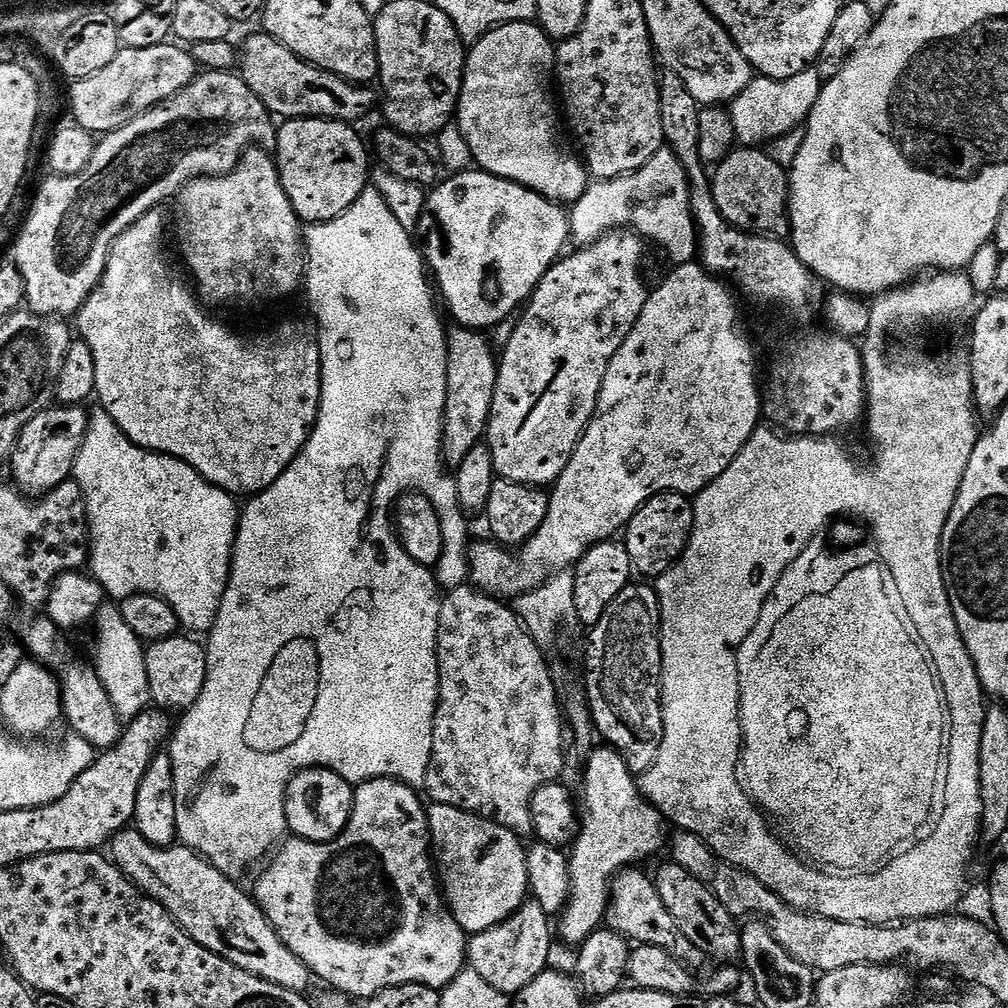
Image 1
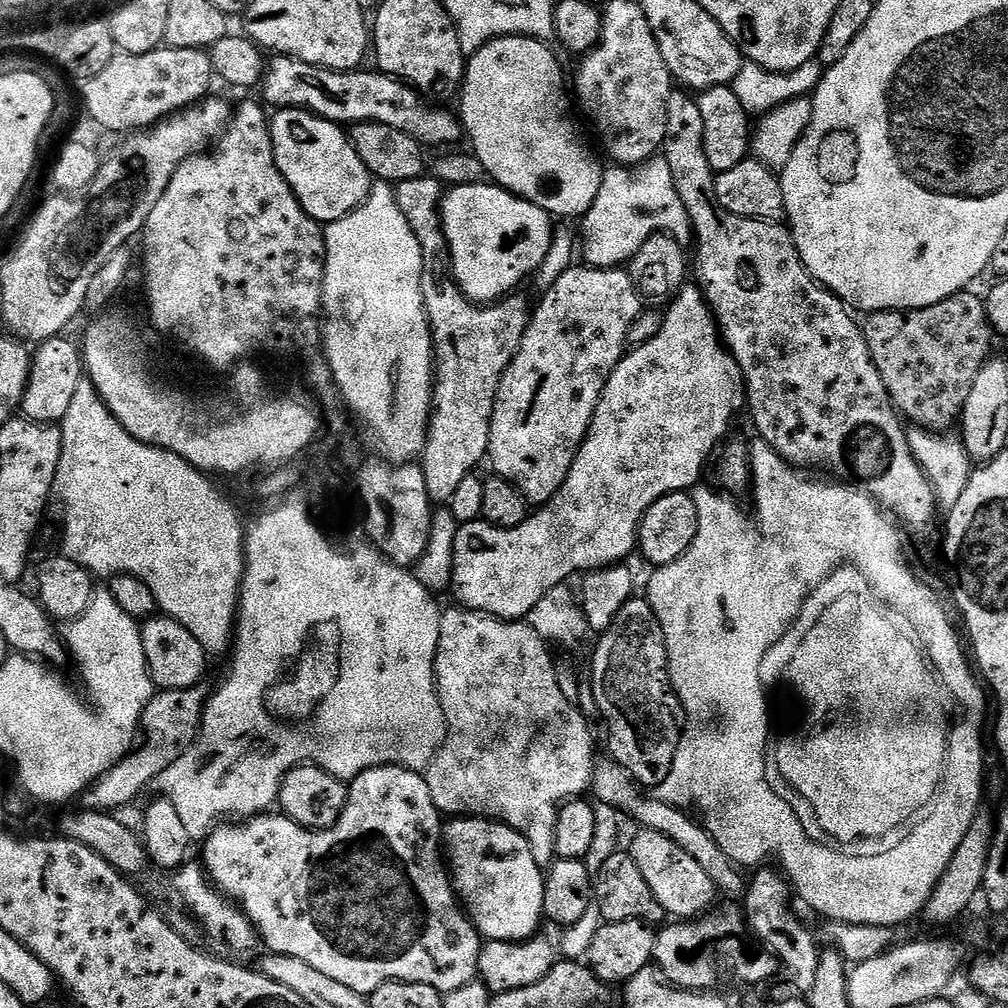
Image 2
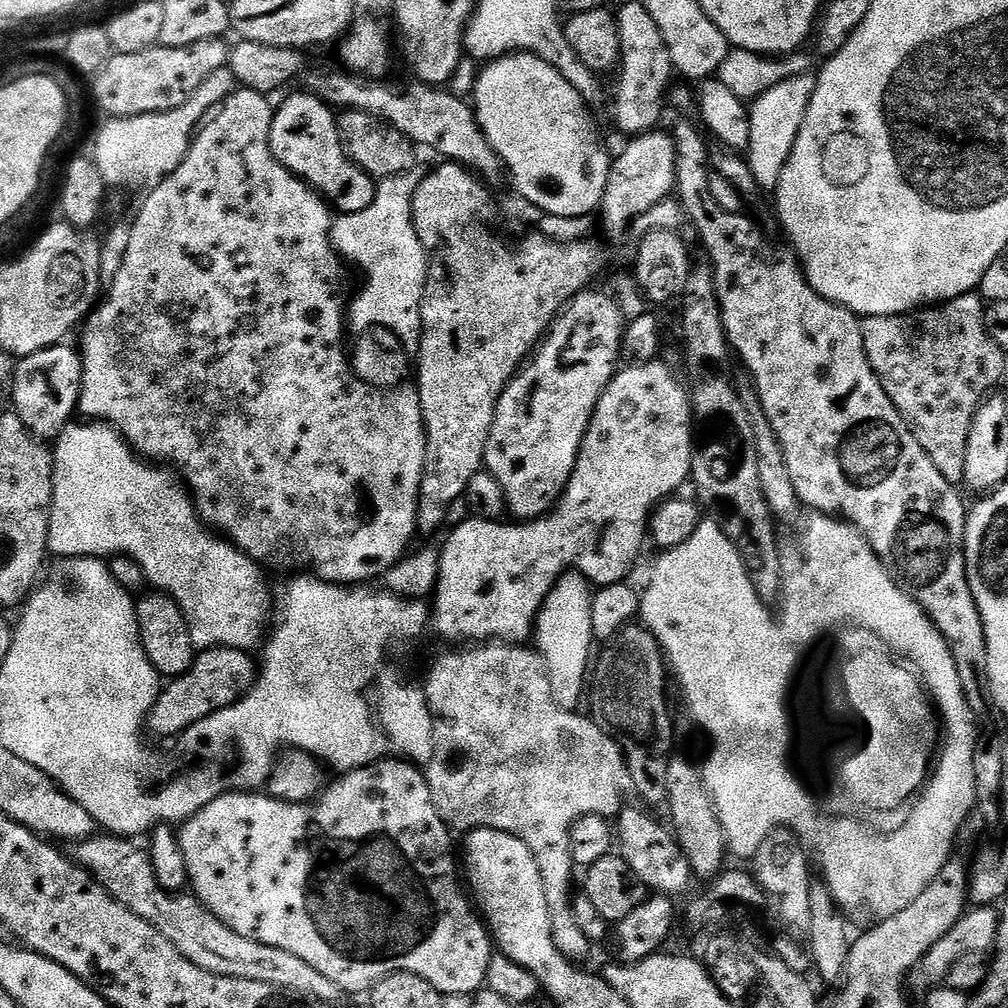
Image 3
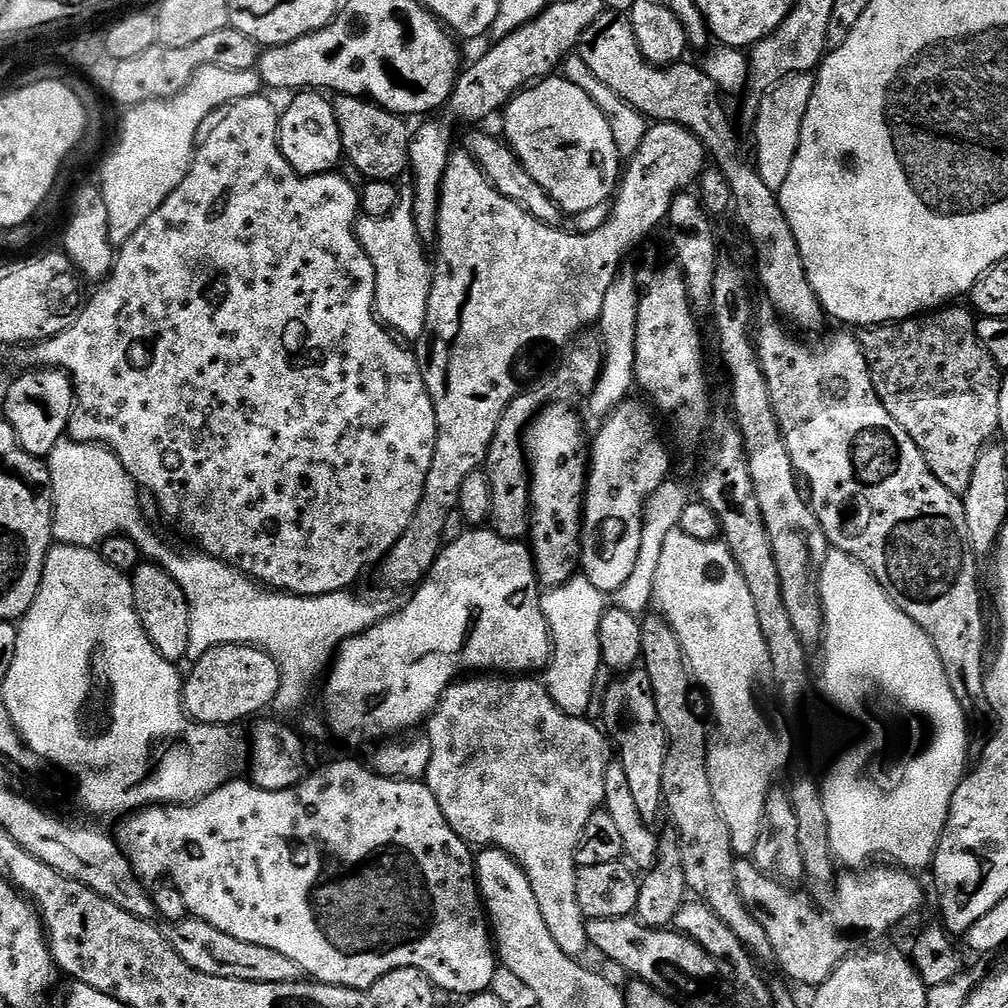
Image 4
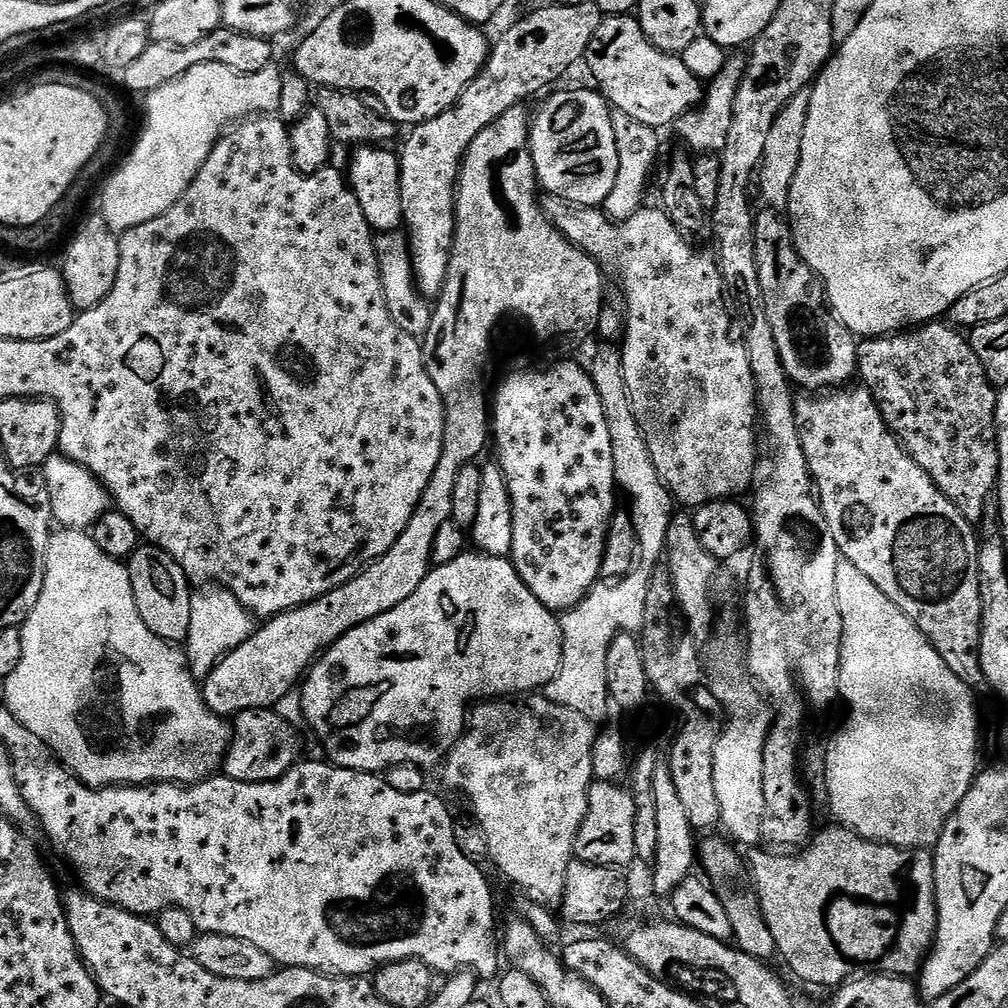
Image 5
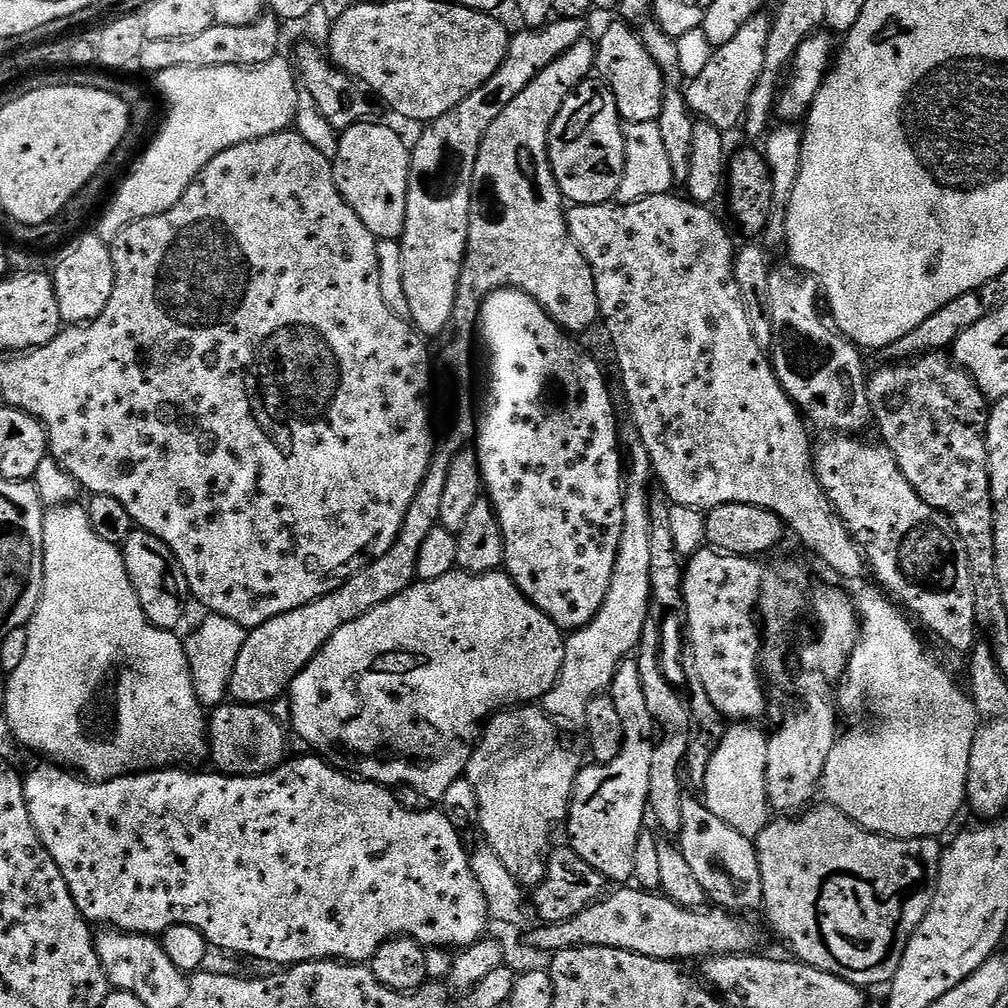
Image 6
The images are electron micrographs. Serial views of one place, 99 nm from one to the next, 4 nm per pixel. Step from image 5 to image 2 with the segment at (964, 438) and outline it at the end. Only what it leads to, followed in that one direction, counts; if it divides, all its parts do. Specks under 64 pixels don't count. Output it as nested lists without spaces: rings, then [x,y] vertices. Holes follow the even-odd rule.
[[[965,290],[934,306],[914,308],[906,312],[873,312],[865,320],[868,321],[863,321],[862,327],[870,358],[897,413],[905,421],[913,420],[916,423],[913,425],[925,432],[944,434],[955,429],[964,413],[966,398],[970,398],[974,378],[978,378],[978,370],[982,370],[984,363],[993,355],[994,333],[988,323],[985,301],[981,297],[979,300],[972,290]]]

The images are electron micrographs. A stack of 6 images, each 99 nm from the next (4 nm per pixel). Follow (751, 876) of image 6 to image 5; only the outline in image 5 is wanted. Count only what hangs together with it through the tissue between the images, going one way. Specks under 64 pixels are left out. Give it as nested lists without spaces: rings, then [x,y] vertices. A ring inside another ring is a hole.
[[[714,836],[702,841],[698,846],[698,862],[706,872],[705,877],[712,883],[713,889],[721,896],[723,906],[726,908],[727,918],[735,945],[744,953],[750,954],[763,962],[771,961],[775,957],[776,943],[769,928],[765,924],[764,916],[761,914],[756,897],[747,885],[740,887],[740,878],[744,875],[744,862],[739,858],[738,851],[727,839]]]

